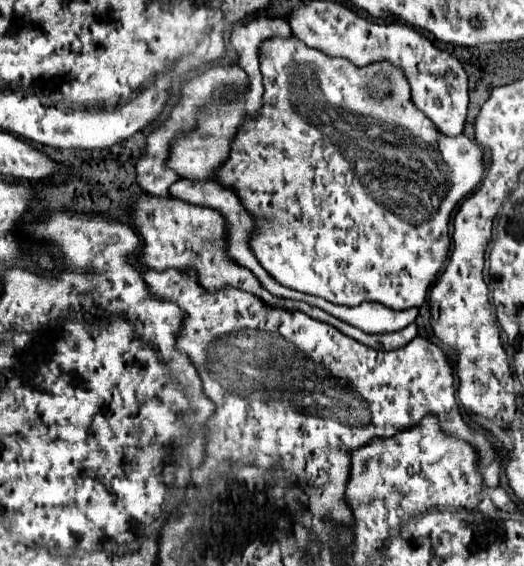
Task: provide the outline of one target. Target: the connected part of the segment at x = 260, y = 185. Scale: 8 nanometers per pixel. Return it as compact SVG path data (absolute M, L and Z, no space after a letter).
M272 37L260 45L260 71L262 71L262 107L256 115L246 117L238 125L238 133L232 139L228 161L214 171L212 181L230 187L240 199L242 207L254 219L254 231L250 235L250 249L260 265L284 287L318 295L336 305L360 305L362 301L378 301L390 309L410 309L420 307L428 295L428 289L434 285L438 271L444 267L450 249L450 215L454 207L470 195L484 175L484 151L482 147L468 139L466 135L446 137L434 129L432 121L424 117L422 111L410 101L410 85L396 65L390 61L376 61L366 67L356 67L346 59L334 59L324 55L318 49L302 45L298 37Z

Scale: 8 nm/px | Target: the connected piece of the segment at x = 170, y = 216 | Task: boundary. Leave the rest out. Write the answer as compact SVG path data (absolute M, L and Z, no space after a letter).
M138 195L136 199L132 199L128 203L128 215L142 239L140 251L134 255L134 259L142 266L152 269L152 271L166 271L166 269L178 269L182 273L186 271L194 271L196 269L196 279L198 283L206 289L206 291L220 291L224 287L236 287L248 293L254 293L256 297L260 297L264 301L264 305L274 307L274 309L288 309L288 311L302 311L318 321L330 323L334 325L338 331L342 331L348 337L354 337L356 341L378 349L378 351L392 351L398 349L402 345L406 345L410 339L416 337L416 325L408 325L402 331L394 331L394 333L380 333L380 335L372 335L366 331L360 331L358 327L352 327L332 315L328 315L326 311L312 307L308 303L302 301L290 301L290 299L280 299L280 297L272 297L266 289L262 289L260 281L254 277L252 271L236 265L234 261L230 261L226 257L226 229L224 229L224 221L222 215L214 209L206 209L206 207L198 207L198 205L190 205L184 201L176 201L176 199L162 199L162 197L152 197L152 195Z

